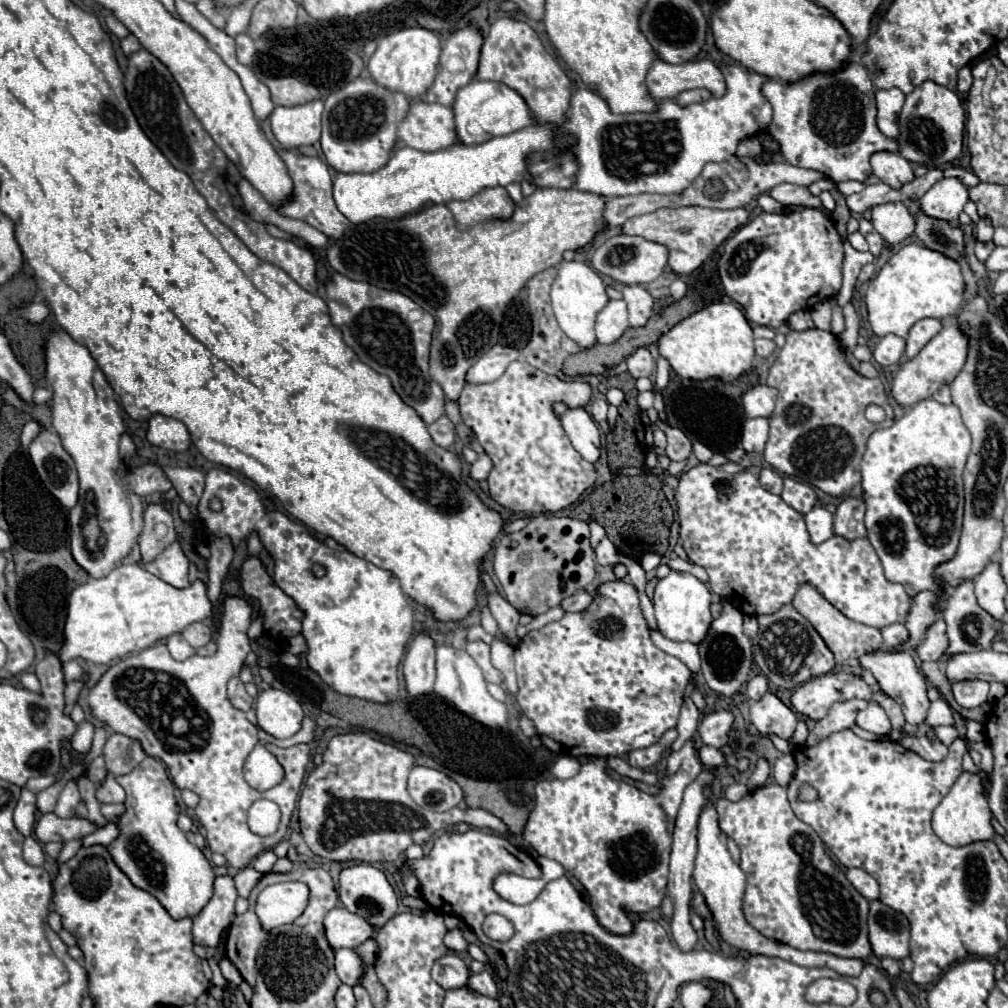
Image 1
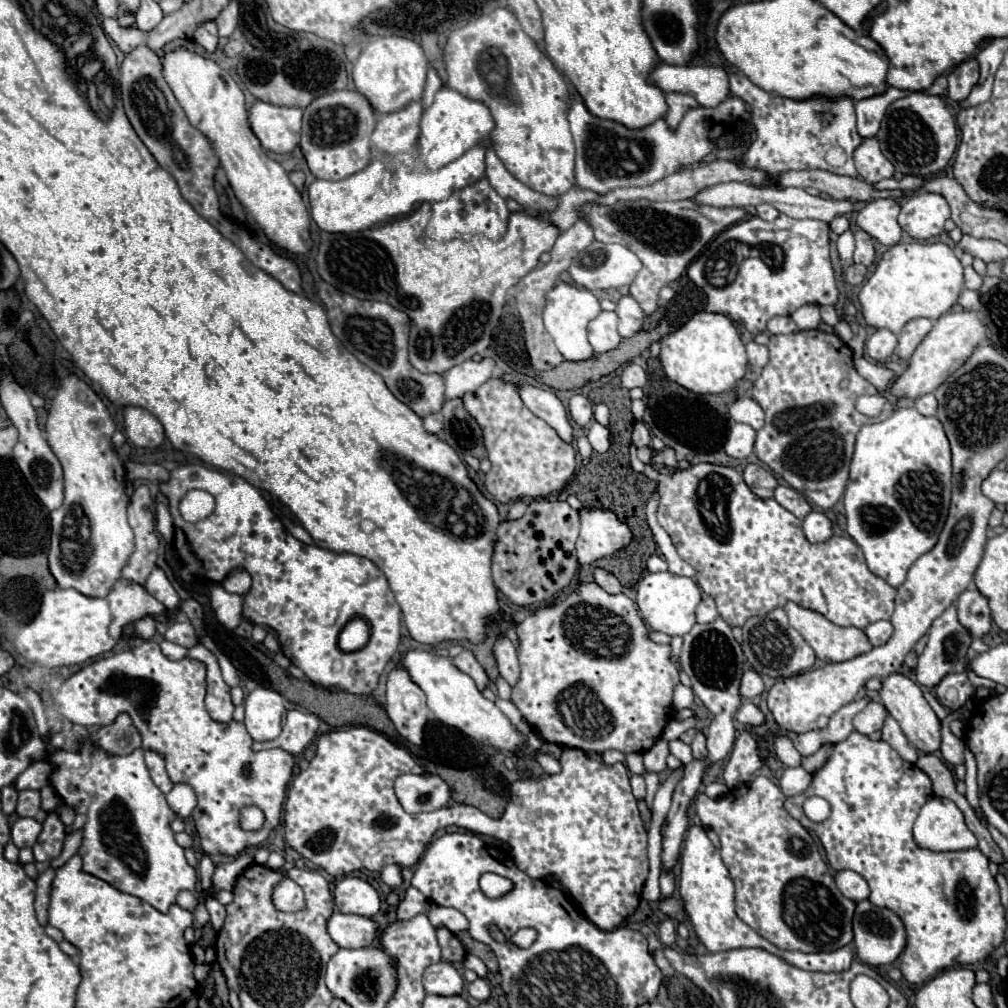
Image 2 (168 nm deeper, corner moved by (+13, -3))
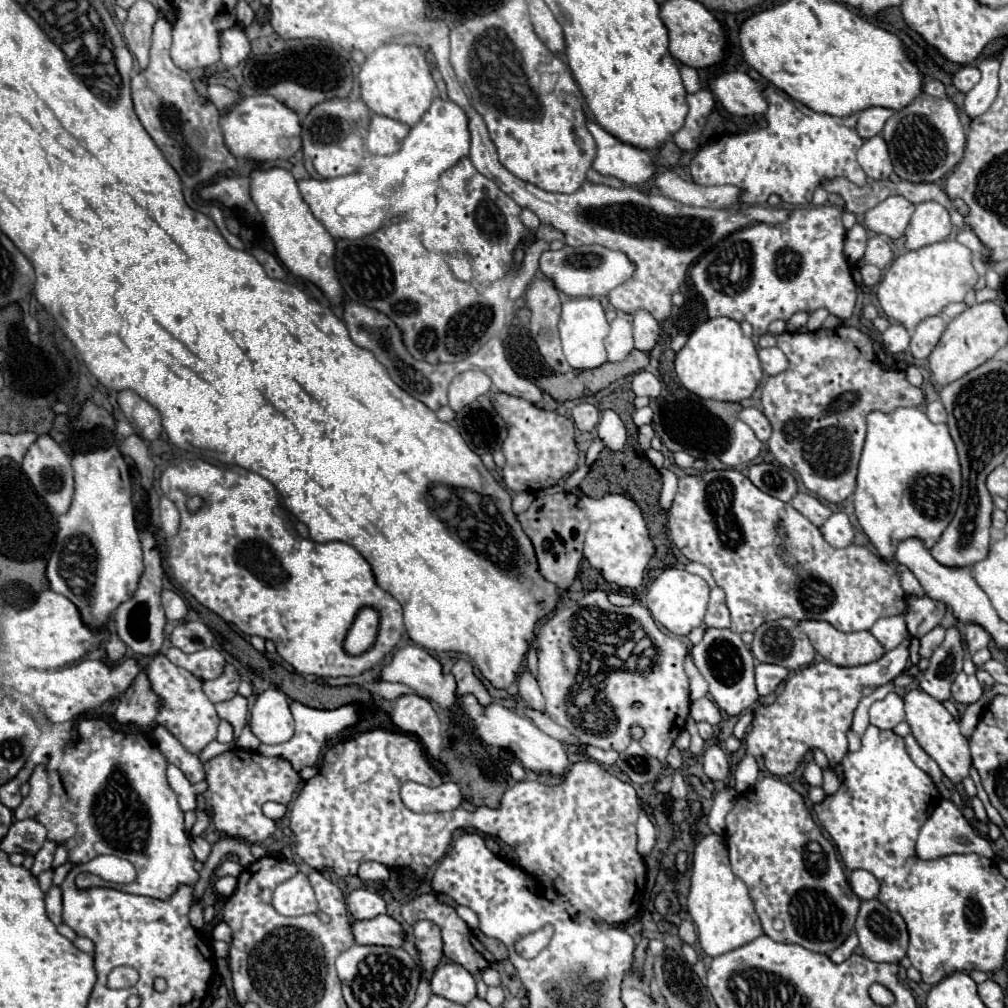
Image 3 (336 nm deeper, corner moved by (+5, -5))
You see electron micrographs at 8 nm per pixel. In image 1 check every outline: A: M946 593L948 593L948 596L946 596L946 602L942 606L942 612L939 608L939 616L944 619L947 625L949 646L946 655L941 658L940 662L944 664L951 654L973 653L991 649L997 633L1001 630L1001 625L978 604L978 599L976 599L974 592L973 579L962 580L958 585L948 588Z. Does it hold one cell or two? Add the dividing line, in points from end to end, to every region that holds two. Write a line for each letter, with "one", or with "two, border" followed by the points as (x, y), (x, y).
A: one

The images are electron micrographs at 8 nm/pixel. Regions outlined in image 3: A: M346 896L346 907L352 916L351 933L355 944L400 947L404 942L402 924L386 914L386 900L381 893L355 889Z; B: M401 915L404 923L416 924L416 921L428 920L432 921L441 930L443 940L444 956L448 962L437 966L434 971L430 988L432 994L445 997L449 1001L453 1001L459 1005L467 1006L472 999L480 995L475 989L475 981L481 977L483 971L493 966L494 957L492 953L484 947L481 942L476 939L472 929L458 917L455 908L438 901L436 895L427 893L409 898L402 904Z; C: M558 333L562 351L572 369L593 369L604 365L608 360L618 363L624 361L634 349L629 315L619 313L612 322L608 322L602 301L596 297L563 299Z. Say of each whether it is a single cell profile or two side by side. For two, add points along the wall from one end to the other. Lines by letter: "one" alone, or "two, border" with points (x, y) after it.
A: two, border (385, 914), (381, 913), (371, 918), (352, 920)
B: two, border (448, 962), (452, 961), (461, 964), (477, 977)
C: two, border (610, 322), (608, 332), (603, 340), (608, 359)

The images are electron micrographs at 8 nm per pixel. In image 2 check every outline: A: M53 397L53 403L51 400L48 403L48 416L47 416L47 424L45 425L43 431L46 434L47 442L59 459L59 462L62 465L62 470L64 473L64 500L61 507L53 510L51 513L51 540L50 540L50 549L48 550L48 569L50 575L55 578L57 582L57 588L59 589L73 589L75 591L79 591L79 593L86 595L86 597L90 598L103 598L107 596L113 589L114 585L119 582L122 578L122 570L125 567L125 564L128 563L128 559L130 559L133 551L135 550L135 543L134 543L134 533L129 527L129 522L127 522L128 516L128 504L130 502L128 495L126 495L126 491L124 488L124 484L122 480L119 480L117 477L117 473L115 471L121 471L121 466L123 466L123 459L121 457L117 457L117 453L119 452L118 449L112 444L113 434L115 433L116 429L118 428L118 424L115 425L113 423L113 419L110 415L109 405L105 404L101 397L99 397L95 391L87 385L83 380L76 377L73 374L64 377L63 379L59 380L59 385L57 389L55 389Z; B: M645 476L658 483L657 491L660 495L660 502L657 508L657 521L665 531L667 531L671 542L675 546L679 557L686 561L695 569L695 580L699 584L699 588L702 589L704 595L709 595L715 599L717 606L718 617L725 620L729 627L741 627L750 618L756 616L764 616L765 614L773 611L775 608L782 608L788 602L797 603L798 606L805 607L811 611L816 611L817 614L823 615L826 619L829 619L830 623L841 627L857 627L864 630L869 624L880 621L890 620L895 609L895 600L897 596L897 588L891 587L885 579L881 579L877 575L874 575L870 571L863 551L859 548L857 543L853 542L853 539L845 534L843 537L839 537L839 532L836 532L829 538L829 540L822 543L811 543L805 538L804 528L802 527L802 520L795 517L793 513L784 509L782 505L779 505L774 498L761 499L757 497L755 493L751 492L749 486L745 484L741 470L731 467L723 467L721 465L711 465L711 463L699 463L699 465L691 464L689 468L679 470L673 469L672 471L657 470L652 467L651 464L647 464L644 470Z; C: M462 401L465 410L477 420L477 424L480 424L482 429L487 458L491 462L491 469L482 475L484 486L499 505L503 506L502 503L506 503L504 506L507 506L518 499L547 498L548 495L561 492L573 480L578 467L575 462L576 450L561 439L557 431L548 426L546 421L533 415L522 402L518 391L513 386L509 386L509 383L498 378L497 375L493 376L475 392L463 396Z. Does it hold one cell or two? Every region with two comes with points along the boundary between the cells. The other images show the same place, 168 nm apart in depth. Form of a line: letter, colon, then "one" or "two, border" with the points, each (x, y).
A: one
B: one
C: one

